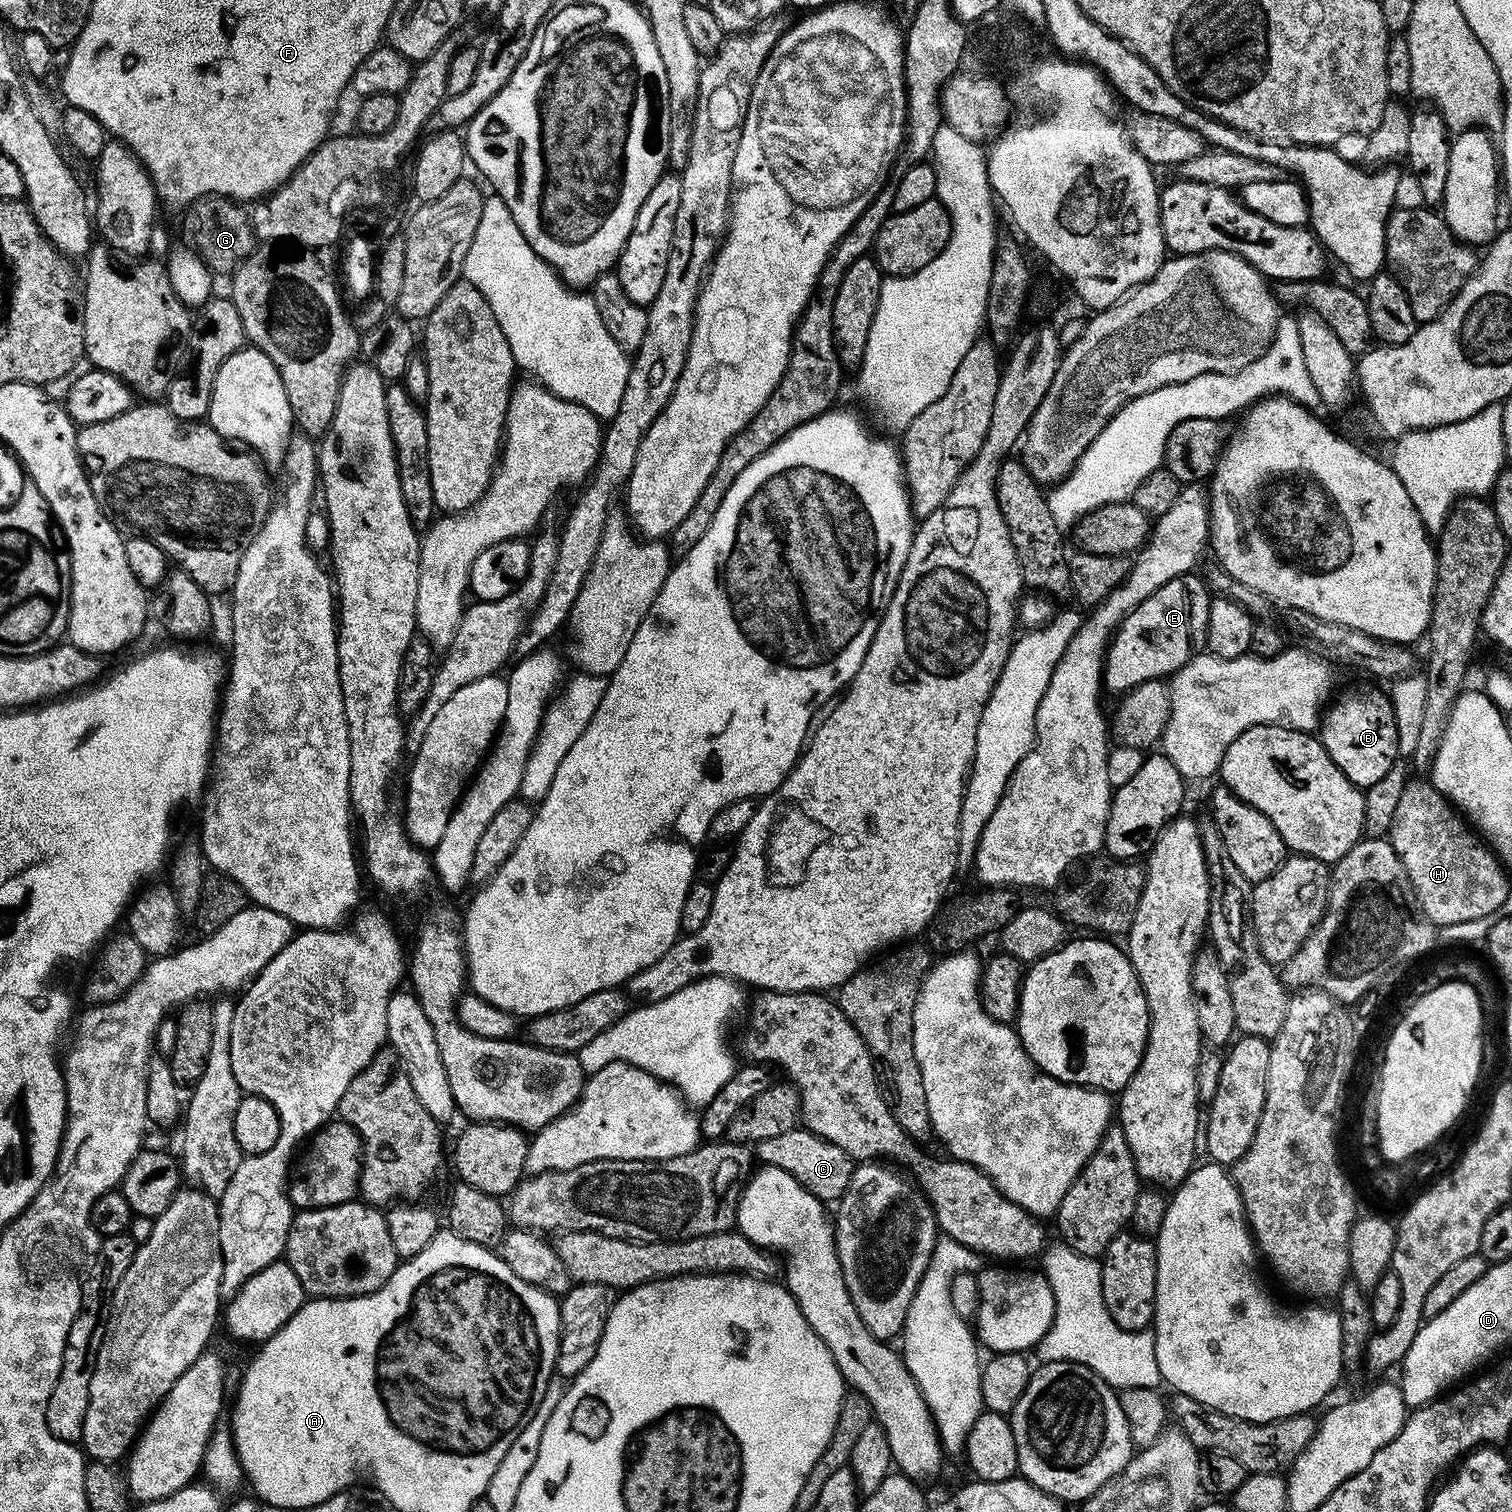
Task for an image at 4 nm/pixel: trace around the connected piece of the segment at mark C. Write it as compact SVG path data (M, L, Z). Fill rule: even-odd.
M803 1126L790 1129L786 1134L778 1134L775 1138L766 1138L754 1146L754 1156L760 1159L761 1165L786 1170L806 1191L814 1194L821 1202L839 1201L852 1177L854 1161L841 1148L834 1146L829 1140L823 1140Z

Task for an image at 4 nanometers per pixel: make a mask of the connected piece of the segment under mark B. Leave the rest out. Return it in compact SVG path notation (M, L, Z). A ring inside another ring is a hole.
M1352 692L1344 696L1332 709L1323 713L1318 729L1318 739L1330 758L1361 790L1374 786L1398 763L1398 727L1392 702L1383 692Z

